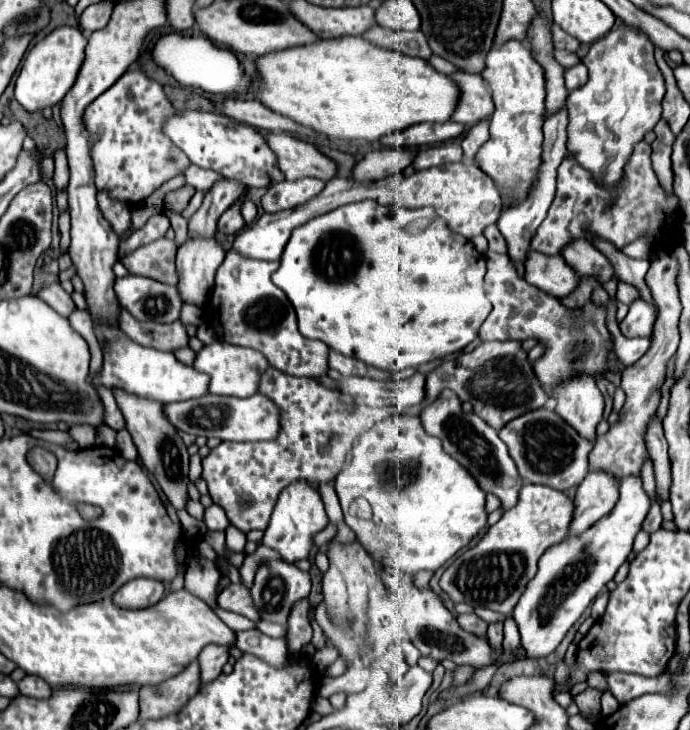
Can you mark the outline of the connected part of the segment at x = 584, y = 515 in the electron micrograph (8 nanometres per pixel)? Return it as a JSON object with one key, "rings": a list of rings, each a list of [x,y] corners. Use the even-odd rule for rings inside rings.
{"rings":[[[590,472],[578,486],[574,498],[574,514],[568,536],[580,536],[584,530],[602,520],[618,502],[618,480],[602,472]]]}

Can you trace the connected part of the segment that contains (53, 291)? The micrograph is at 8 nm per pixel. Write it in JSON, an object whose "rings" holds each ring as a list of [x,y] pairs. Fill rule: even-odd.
{"rings":[[[58,282],[44,284],[36,294],[38,294],[38,298],[42,298],[50,308],[54,308],[60,316],[68,316],[70,312],[76,310],[70,294],[66,294]]]}

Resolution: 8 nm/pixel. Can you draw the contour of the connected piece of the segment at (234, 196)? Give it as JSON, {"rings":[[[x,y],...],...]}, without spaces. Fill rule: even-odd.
{"rings":[[[222,178],[214,182],[214,186],[206,192],[200,210],[190,218],[188,232],[202,232],[202,236],[216,234],[216,222],[230,204],[234,204],[246,192],[246,184],[238,184],[238,180]]]}

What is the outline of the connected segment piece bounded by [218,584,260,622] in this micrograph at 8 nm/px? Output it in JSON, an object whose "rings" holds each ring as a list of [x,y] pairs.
{"rings":[[[230,584],[226,586],[220,596],[218,596],[218,604],[224,608],[224,610],[230,610],[230,612],[236,612],[236,614],[242,614],[250,620],[260,620],[260,614],[252,602],[252,596],[250,596],[250,590],[248,588],[242,588],[242,584]]]}

